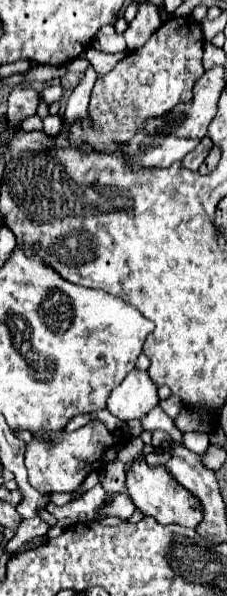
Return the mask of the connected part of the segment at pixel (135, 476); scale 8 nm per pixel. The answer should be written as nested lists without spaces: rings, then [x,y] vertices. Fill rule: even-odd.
[[[144,455],[142,459],[132,461],[128,473],[126,473],[126,491],[130,495],[130,499],[134,501],[134,505],[144,511],[146,515],[154,517],[158,523],[162,525],[170,525],[170,523],[178,523],[184,527],[198,527],[198,523],[202,521],[202,503],[196,495],[192,495],[188,489],[184,489],[164,465],[152,467],[146,463]]]

